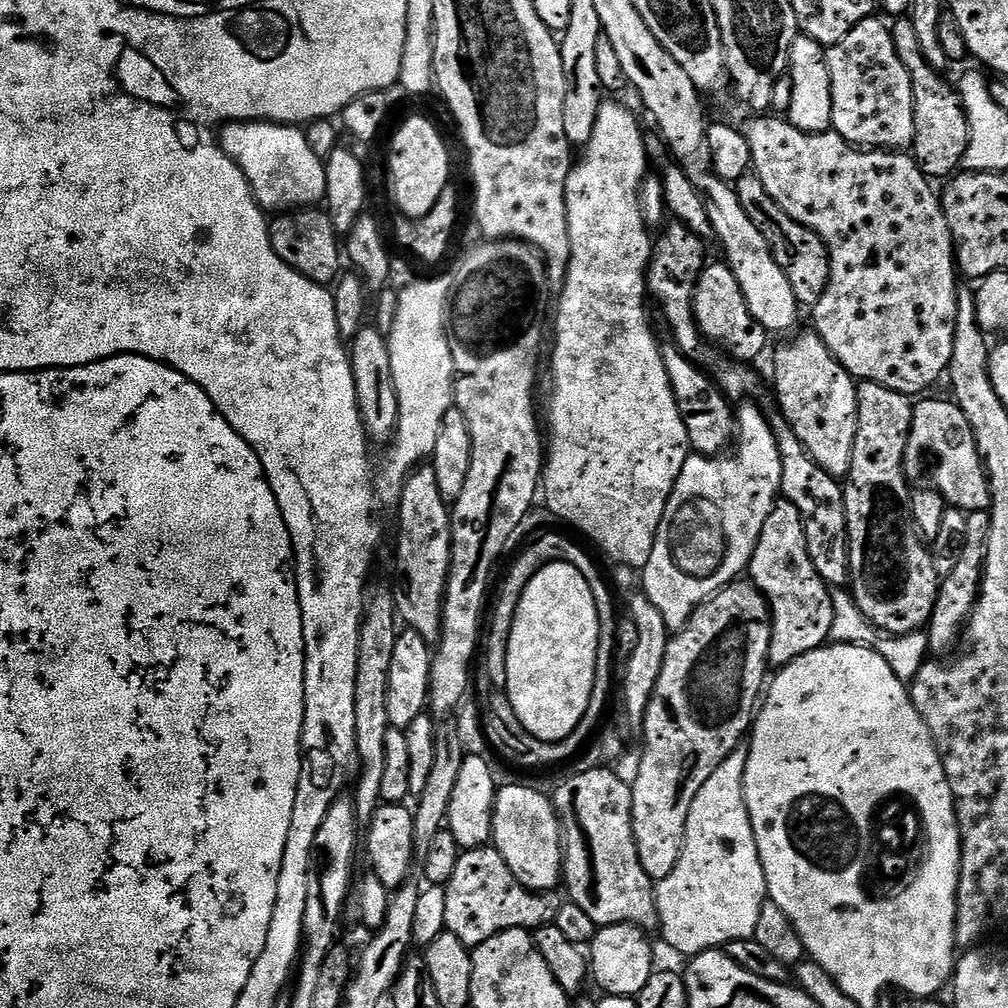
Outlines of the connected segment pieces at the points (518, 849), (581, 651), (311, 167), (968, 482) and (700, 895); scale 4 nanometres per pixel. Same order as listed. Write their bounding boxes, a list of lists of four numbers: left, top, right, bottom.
[[491,784,564,892],[504,560,598,742],[218,120,328,213],[904,400,990,514],[655,747,768,958]]

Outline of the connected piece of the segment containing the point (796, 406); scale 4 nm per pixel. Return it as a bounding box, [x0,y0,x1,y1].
[776,330,858,478]

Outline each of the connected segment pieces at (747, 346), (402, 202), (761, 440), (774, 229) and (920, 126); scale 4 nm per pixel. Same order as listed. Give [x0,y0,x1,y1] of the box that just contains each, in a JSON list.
[[692,262,770,362],[388,116,450,221],[642,402,782,630],[734,174,830,306],[890,19,968,178]]

